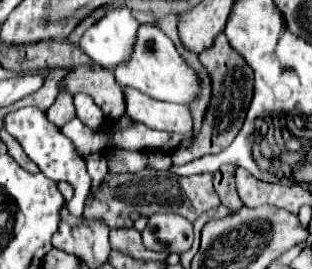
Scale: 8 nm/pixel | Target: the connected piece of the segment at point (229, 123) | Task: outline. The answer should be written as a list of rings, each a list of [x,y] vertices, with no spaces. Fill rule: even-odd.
[[[220,33],[214,39],[212,47],[208,47],[200,53],[200,61],[212,75],[212,101],[210,101],[210,107],[208,107],[208,113],[206,113],[204,127],[202,127],[200,135],[194,139],[190,149],[176,151],[172,155],[174,165],[188,163],[188,161],[198,159],[198,157],[208,155],[208,153],[220,153],[224,147],[228,147],[232,143],[232,139],[238,135],[240,127],[244,125],[246,111],[248,111],[252,95],[254,95],[254,71],[244,61],[244,57],[240,57],[238,51],[234,51],[228,45],[228,39],[226,39],[224,33]]]

